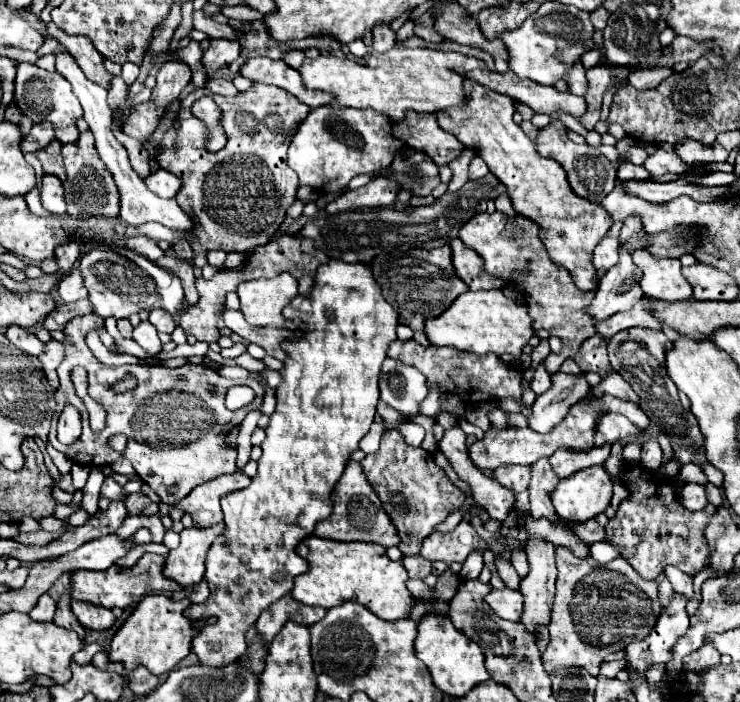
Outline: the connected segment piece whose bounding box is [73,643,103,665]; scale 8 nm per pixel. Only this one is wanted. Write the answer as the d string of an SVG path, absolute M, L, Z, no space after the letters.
M85 643L85 647L73 655L73 661L75 661L75 663L79 663L79 665L91 663L93 655L95 655L95 653L99 653L101 649L103 649L103 647L101 647L99 643Z

